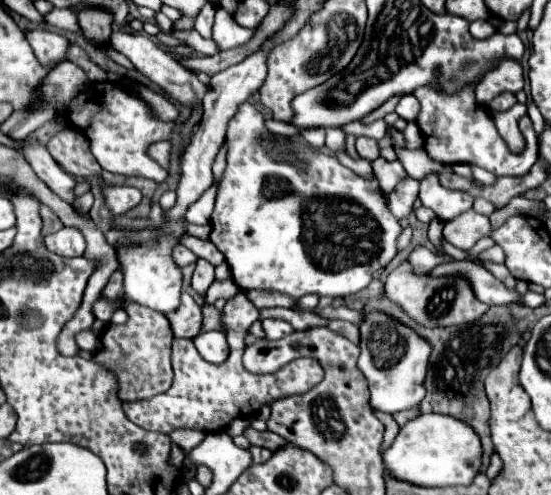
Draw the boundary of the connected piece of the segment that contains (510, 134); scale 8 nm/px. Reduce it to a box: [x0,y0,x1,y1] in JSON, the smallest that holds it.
[489,103,527,153]

